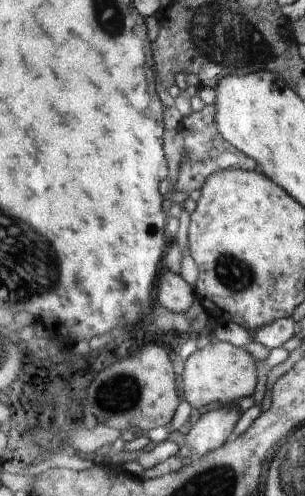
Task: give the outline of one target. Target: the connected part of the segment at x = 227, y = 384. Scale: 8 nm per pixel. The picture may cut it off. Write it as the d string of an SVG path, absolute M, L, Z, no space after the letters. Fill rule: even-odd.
M223 341L218 342L205 342L201 343L200 346L194 351L185 361L184 371L182 373L181 379L183 379L183 394L184 400L189 402L192 407L201 408L201 406L207 406L207 404L213 404L214 402L219 402L221 404L225 404L227 402L229 406L237 405L237 402L240 398L245 396L249 396L249 394L253 394L253 390L255 390L255 382L257 382L257 372L255 372L255 362L253 362L253 358L251 358L251 353L244 348L237 348L234 344L229 344Z

